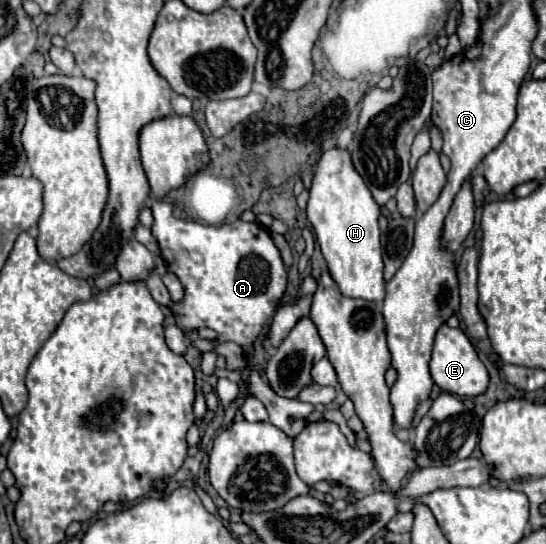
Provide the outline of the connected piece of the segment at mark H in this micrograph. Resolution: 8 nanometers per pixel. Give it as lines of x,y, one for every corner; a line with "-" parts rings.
337,145
327,149
321,155
311,181
307,221
315,231
329,273
345,297
367,301
383,301
385,297
379,217
381,207
373,199
369,187
365,187
361,175
357,175
349,151

